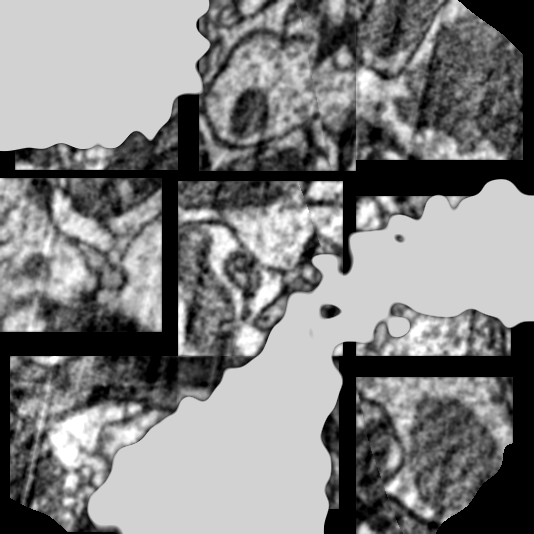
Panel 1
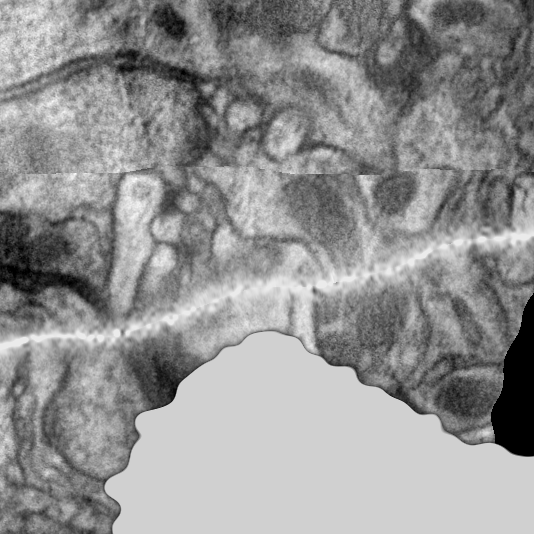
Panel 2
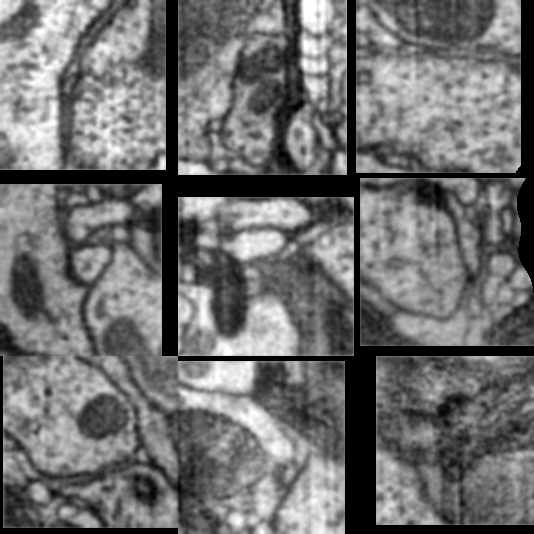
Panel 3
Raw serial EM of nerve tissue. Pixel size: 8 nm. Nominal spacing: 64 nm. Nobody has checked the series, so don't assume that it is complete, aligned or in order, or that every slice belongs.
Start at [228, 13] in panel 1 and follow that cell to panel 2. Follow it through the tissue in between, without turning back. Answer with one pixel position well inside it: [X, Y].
[468, 320]

